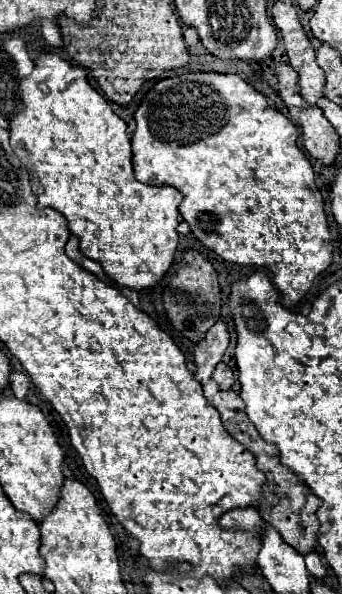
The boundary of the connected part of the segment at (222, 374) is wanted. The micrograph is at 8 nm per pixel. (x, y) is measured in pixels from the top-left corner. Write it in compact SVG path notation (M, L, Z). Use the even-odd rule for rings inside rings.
M220 362L220 364L216 366L212 378L216 380L216 384L218 384L220 390L230 390L230 386L232 386L232 382L234 382L234 372L232 372L224 362Z

